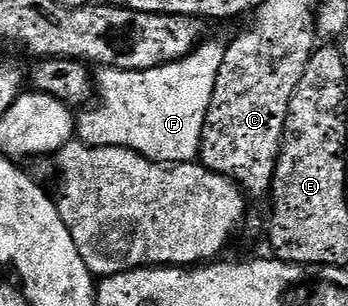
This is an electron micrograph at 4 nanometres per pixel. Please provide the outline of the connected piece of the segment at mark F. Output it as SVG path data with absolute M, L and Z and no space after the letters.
M210 40L201 43L186 58L163 64L161 68L118 70L101 67L95 73L94 88L104 105L93 103L88 106L93 108L85 107L85 112L75 117L75 139L91 148L128 148L156 164L193 163L200 155L202 130L224 57L225 45Z

